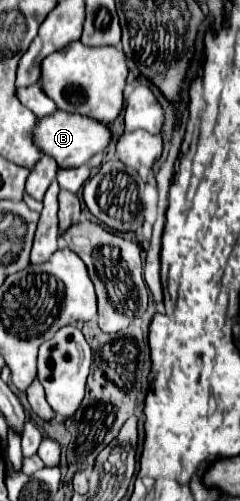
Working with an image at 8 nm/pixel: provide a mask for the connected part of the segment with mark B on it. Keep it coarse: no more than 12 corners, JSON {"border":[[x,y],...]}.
{"border":[[57,110],[35,144],[59,168],[87,164],[111,140],[105,124]]}

